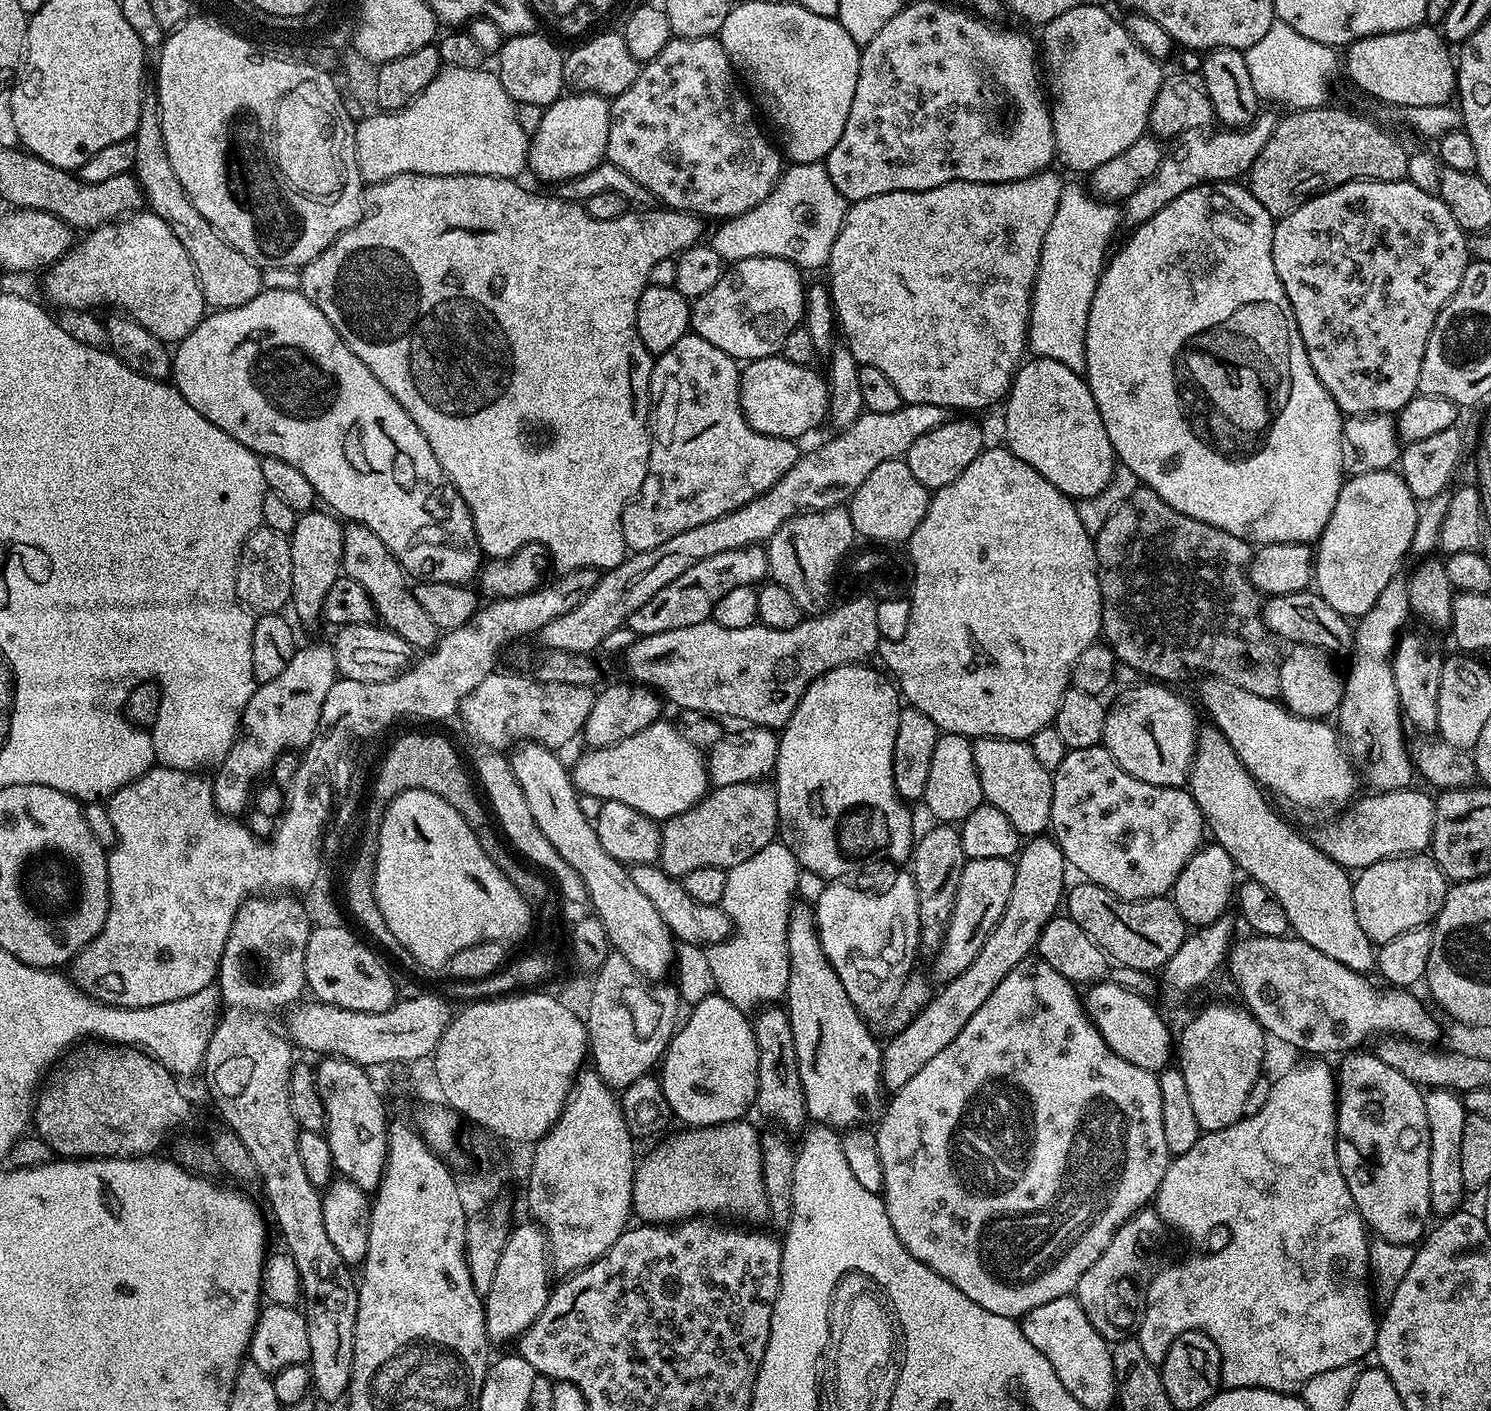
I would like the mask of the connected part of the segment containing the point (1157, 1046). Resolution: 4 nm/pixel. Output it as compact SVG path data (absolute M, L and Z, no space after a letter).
M1111 982L1093 984L1087 992L1083 1001L1088 1017L1118 1058L1126 1058L1126 1062L1134 1062L1134 1066L1154 1073L1169 1067L1171 1060L1168 1059L1174 1056L1174 1032L1168 1029L1167 1022L1160 1017L1149 997Z

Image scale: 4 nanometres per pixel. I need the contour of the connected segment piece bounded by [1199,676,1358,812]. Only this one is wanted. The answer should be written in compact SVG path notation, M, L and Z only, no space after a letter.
M1204 676L1201 681L1199 707L1208 711L1212 719L1209 721L1224 735L1226 742L1234 746L1238 758L1265 793L1273 792L1282 803L1289 804L1296 812L1336 812L1339 808L1347 809L1353 803L1357 795L1358 772L1346 755L1341 737L1333 725L1331 728L1324 720L1296 716L1279 699L1258 698L1258 694L1217 676Z

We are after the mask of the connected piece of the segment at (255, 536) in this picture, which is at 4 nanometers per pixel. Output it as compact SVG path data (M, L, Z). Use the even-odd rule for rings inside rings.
M263 526L256 528L248 537L240 551L240 560L236 563L236 599L256 614L280 612L292 599L292 563L290 562L289 537L278 534Z

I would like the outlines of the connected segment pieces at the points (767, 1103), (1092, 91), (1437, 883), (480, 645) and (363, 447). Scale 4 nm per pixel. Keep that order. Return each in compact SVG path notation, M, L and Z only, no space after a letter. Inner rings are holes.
M780 1006L761 1007L752 1020L752 1029L758 1046L758 1090L755 1107L760 1108L761 1114L766 1119L773 1120L776 1123L773 1125L779 1126L783 1131L789 1134L795 1134L796 1131L799 1133L805 1127L804 1120L807 1121L809 1115L804 1105L802 1078L798 1078L798 1050L794 1050L794 1030L790 1030L788 1013Z
M1085 2L1082 6L1074 6L1074 10L1066 10L1066 14L1058 14L1058 18L1054 18L1049 24L1043 25L1042 32L1044 32L1042 68L1046 73L1046 88L1051 96L1050 107L1052 110L1052 125L1054 126L1054 142L1056 143L1056 154L1059 163L1064 163L1072 172L1091 174L1098 166L1102 166L1102 162L1110 162L1110 158L1122 154L1122 150L1126 150L1126 146L1134 146L1134 142L1138 142L1138 138L1145 135L1151 118L1151 107L1154 106L1155 96L1158 94L1162 83L1161 65L1153 56L1146 54L1146 50L1142 50L1142 46L1138 46L1134 42L1134 38L1130 38L1130 34L1119 19L1115 20L1106 9L1099 8L1098 5L1092 4L1092 2Z
M1431 855L1392 856L1389 860L1374 862L1368 868L1359 869L1352 885L1358 926L1369 940L1381 945L1390 938L1398 938L1398 934L1406 934L1406 930L1431 925L1442 910L1449 887L1449 881L1440 873Z
M579 568L573 572L559 575L556 581L545 583L535 588L532 592L522 594L518 598L502 598L501 600L488 600L478 609L469 624L463 624L457 628L447 629L437 639L435 648L415 661L407 672L400 676L390 678L386 682L354 682L337 678L334 686L326 694L326 702L322 702L322 715L324 715L324 740L320 744L352 744L352 736L361 736L367 741L372 736L379 734L383 728L391 726L395 720L403 716L417 716L420 720L448 720L455 717L460 711L460 704L474 690L474 686L482 686L488 675L497 671L496 658L500 651L511 640L522 636L535 637L554 618L562 618L562 614L570 614L574 606L578 606L590 594L592 587L596 585L598 572L595 568Z
M265 287L257 296L250 298L246 306L209 311L200 321L199 326L190 330L188 337L175 345L171 379L182 394L182 398L186 398L186 402L190 402L190 406L194 406L194 410L198 410L202 418L214 422L218 430L226 430L230 438L242 442L242 446L246 446L261 458L269 456L282 458L282 462L290 462L290 466L295 466L309 480L310 486L314 486L317 497L323 503L325 500L329 504L325 505L337 517L374 530L374 534L378 534L378 538L382 538L382 542L386 542L386 546L395 554L396 560L404 567L409 577L417 581L429 580L451 584L468 584L477 579L482 563L482 553L474 530L472 515L462 494L458 494L458 490L442 470L438 458L434 458L434 450L430 450L430 442L426 442L426 437L422 434L422 430L418 430L414 418L410 418L410 414L406 414L406 410L398 406L398 398L394 398L394 394L390 394L390 390L386 390L386 386L382 386L382 382L378 382L378 378L374 378L374 374L366 370L362 358L358 358L358 354L354 354L354 350L346 346L338 330L330 326L326 314L322 314L322 310L314 306L314 302L305 298L303 292L299 290L291 292L288 288Z

